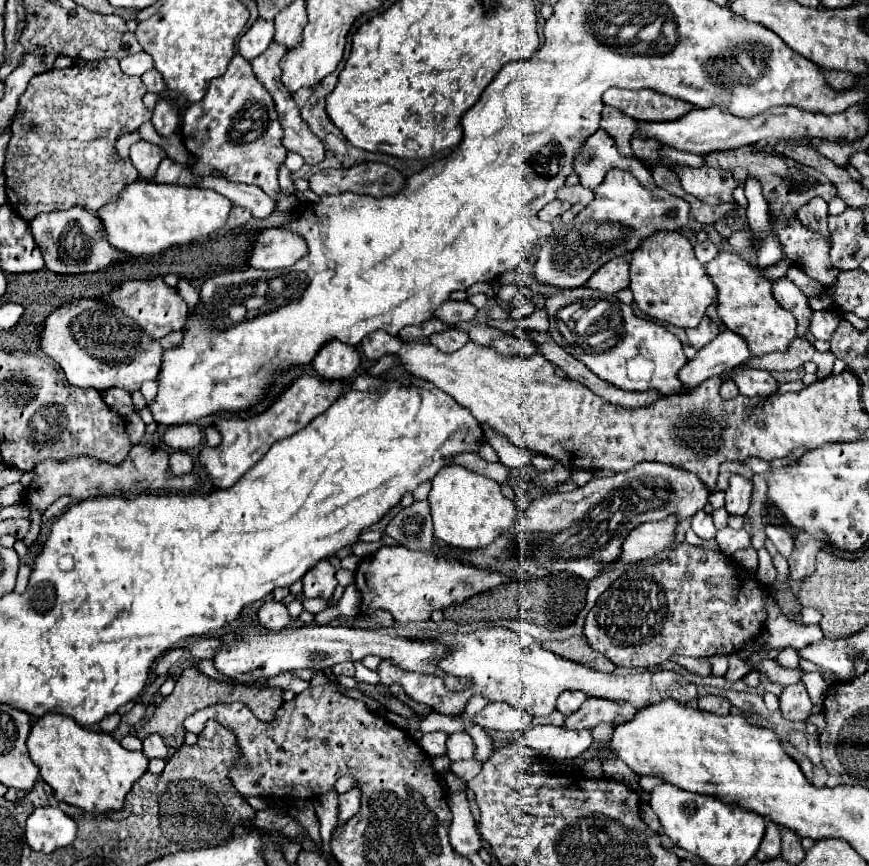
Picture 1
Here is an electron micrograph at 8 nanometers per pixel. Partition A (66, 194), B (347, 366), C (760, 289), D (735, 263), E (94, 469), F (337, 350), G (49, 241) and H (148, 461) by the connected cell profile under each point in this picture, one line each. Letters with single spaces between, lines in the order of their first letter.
A
B F
C D
E H
G

